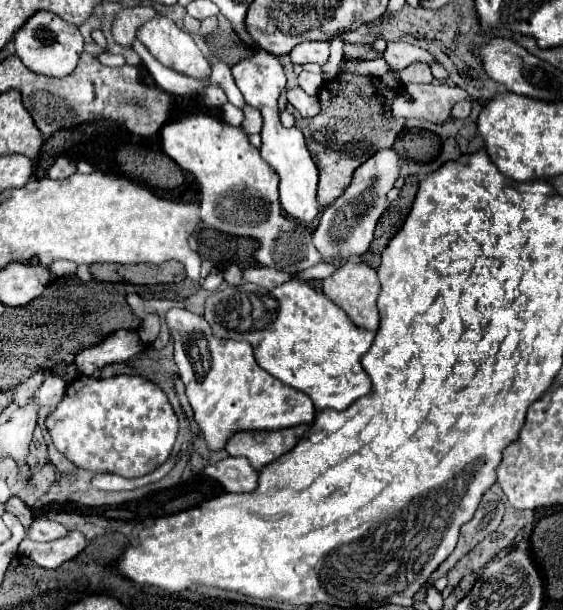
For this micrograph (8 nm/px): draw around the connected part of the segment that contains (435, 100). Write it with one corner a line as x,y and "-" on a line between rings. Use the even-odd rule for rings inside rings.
409,83
403,87
403,93
393,99
391,115
443,123
451,117
451,107
459,101
475,103
475,99
461,87
-
407,95
411,97
411,101
407,99

